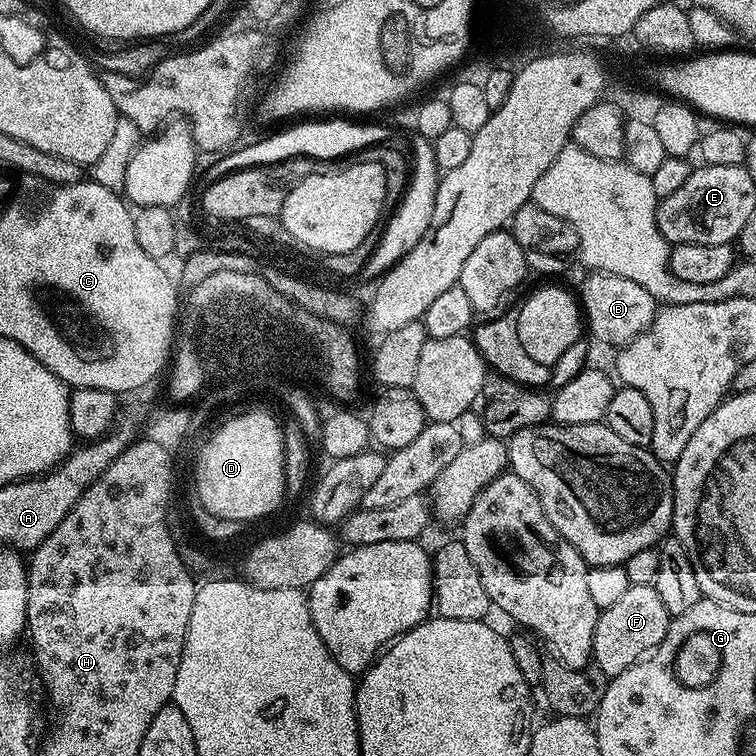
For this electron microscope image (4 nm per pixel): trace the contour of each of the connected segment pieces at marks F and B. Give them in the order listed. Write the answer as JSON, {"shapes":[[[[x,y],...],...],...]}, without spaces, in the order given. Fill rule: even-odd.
{"shapes":[[[[632,584],[630,590],[624,591],[624,596],[620,597],[615,606],[600,609],[600,617],[594,626],[594,666],[609,678],[622,674],[622,670],[630,670],[630,666],[652,655],[653,650],[662,642],[662,638],[666,638],[666,630],[672,625],[673,619],[666,610],[655,584]]],[[[589,271],[587,275],[584,285],[581,286],[580,292],[578,291],[578,300],[582,305],[583,315],[586,317],[587,331],[589,328],[602,343],[616,344],[615,346],[629,344],[635,336],[642,334],[652,325],[658,302],[647,290],[642,286],[638,286],[638,282],[630,282],[630,278],[618,278],[609,272]]]]}

